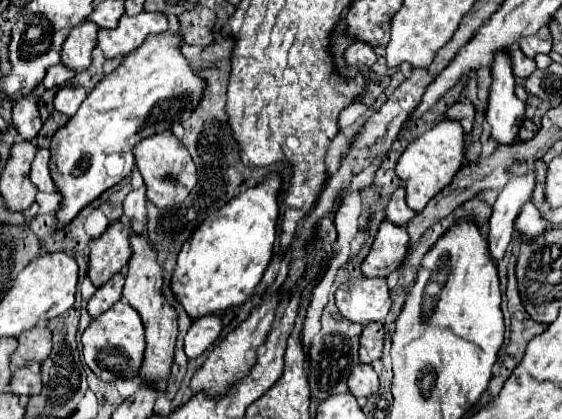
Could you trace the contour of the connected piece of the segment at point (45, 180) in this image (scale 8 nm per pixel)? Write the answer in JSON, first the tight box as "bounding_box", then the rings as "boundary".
{"bounding_box":[31,149,59,193],"boundary":[[[39,149],[35,155],[35,161],[31,165],[31,181],[37,185],[39,191],[45,193],[57,193],[59,189],[55,187],[51,175],[49,175],[49,151]]]}

